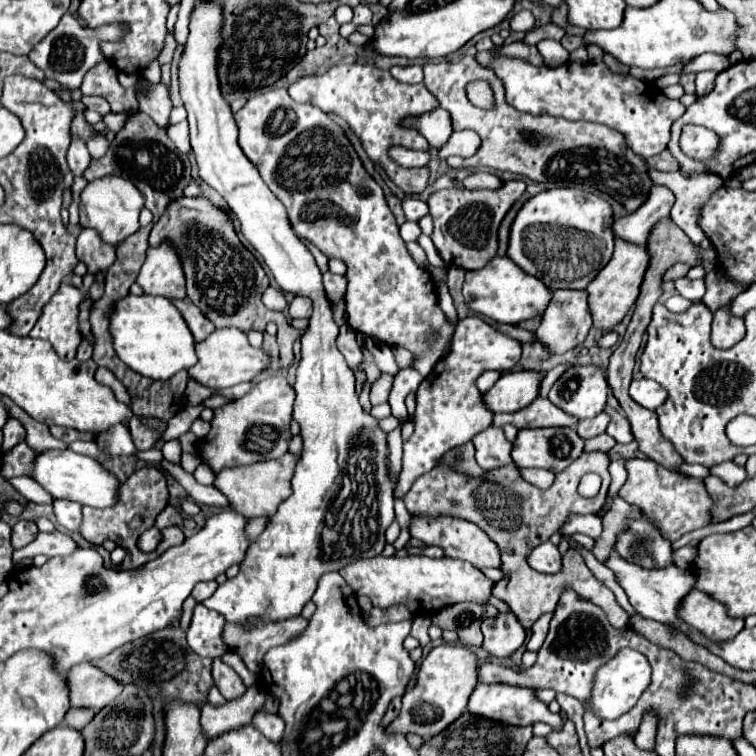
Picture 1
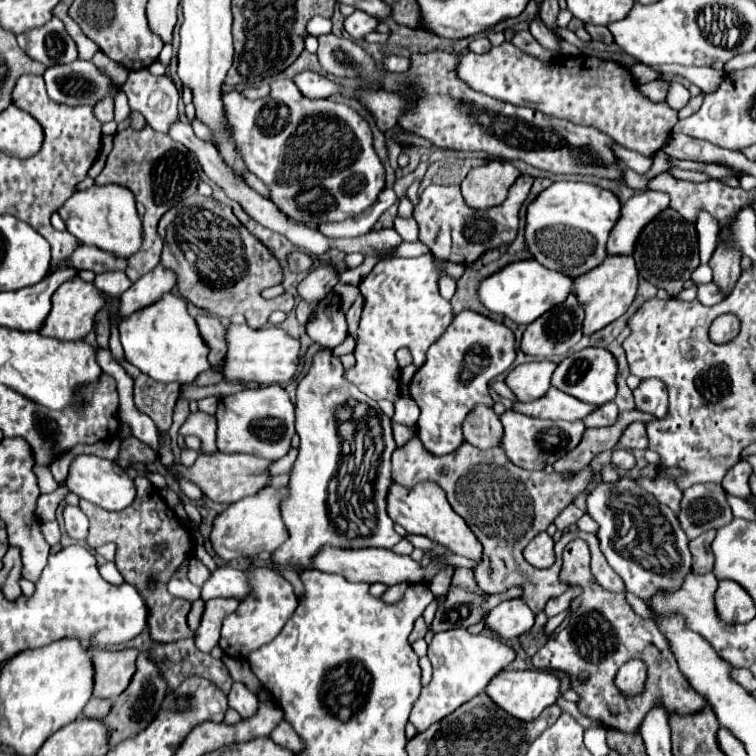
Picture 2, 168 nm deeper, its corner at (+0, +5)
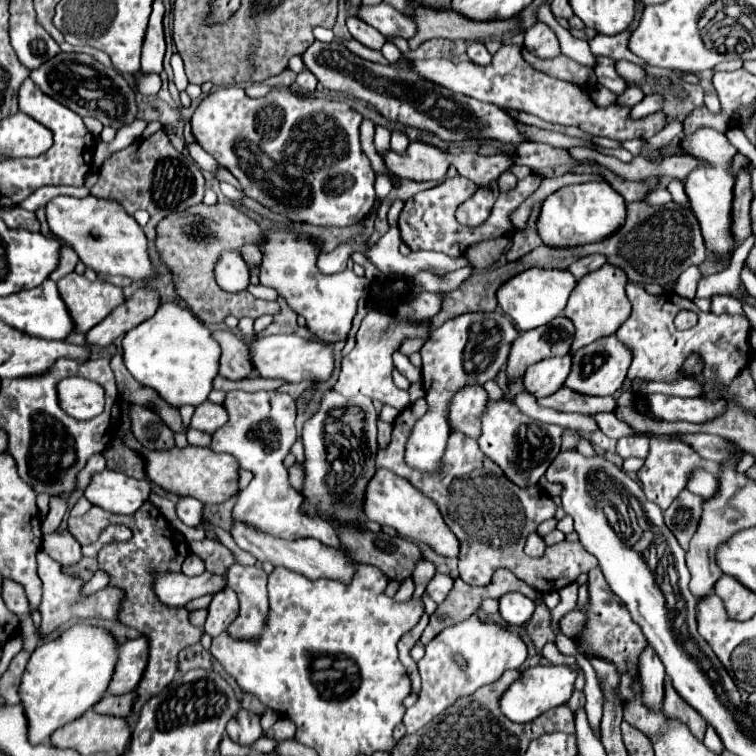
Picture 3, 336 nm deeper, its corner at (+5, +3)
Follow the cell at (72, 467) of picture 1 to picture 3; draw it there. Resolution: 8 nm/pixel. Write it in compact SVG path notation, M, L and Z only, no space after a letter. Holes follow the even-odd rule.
M105 469L97 473L89 487L85 489L85 497L99 505L109 513L133 515L143 503L149 501L151 481L149 479L133 479L119 471Z

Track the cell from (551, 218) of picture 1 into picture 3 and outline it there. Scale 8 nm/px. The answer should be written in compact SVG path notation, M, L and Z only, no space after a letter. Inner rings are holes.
M589 181L579 185L567 185L549 195L543 201L539 213L539 237L545 245L555 247L575 247L581 243L597 243L617 227L625 223L625 201L607 181Z

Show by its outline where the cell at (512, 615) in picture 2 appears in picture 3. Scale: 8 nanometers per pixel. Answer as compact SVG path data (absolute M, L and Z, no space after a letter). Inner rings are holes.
M513 591L499 599L499 613L509 625L523 625L531 619L535 611L535 601Z

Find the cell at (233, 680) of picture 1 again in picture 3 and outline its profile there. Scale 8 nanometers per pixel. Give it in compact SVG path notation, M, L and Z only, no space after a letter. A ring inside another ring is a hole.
M241 711L227 723L227 737L239 745L253 745L261 735L263 729L259 725L259 717L249 711Z

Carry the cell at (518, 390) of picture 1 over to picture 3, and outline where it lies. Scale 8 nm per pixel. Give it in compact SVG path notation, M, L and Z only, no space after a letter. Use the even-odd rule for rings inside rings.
M571 355L563 357L549 357L531 365L523 377L523 383L531 395L547 397L563 387L567 375L571 371Z

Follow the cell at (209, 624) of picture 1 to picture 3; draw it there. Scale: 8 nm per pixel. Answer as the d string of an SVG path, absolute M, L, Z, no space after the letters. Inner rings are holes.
M231 587L221 589L211 605L209 605L209 617L205 623L205 631L211 637L217 637L219 633L223 633L223 629L227 629L239 615L239 599L237 593Z

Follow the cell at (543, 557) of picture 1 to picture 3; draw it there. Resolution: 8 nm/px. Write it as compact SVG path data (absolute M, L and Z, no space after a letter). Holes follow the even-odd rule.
M531 533L527 537L527 541L525 541L525 549L523 551L529 557L541 557L545 553L545 543L543 543L543 539L537 533Z

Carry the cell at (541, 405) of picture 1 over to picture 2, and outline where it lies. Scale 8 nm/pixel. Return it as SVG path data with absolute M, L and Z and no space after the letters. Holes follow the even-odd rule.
M550 387L548 393L544 397L540 397L540 399L536 399L536 401L530 401L530 403L514 403L512 405L512 411L524 413L528 417L538 417L538 419L564 419L564 421L578 421L578 419L586 417L586 413L590 413L592 409L596 409L596 407L586 405L586 403L582 403L582 401L578 401L578 399L570 397L568 393L562 393L562 391L554 389L554 387Z

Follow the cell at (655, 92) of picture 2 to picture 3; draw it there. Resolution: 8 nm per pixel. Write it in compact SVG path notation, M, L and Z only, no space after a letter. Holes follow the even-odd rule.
M598 56L596 58L596 66L594 72L597 77L597 82L604 87L609 87L613 93L621 95L625 91L625 81L623 77L617 75L615 71L615 61L608 57ZM619 85L619 87L617 87Z

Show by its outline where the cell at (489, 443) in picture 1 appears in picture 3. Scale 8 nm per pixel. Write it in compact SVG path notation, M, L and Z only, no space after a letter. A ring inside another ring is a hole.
M467 385L461 387L449 405L449 419L451 425L459 431L463 431L465 435L477 439L477 435L481 433L481 423L479 417L485 411L485 403L487 403L487 393L481 385Z

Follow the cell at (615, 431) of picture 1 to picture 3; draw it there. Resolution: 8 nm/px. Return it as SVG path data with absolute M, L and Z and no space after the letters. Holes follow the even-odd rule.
M625 437L617 441L617 453L627 459L627 457L641 457L645 459L649 453L649 439L647 437Z

